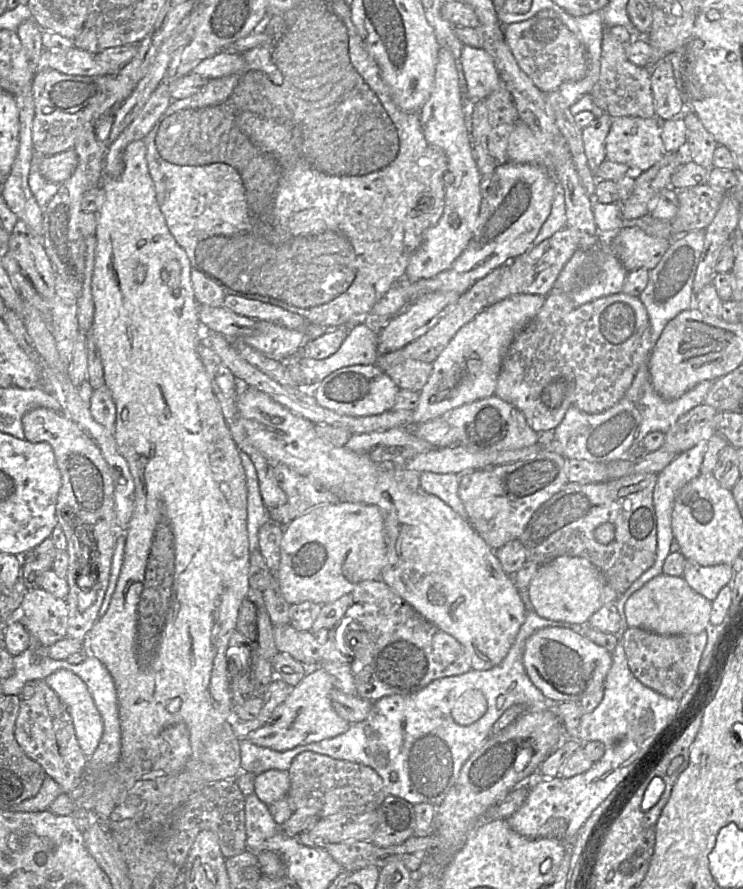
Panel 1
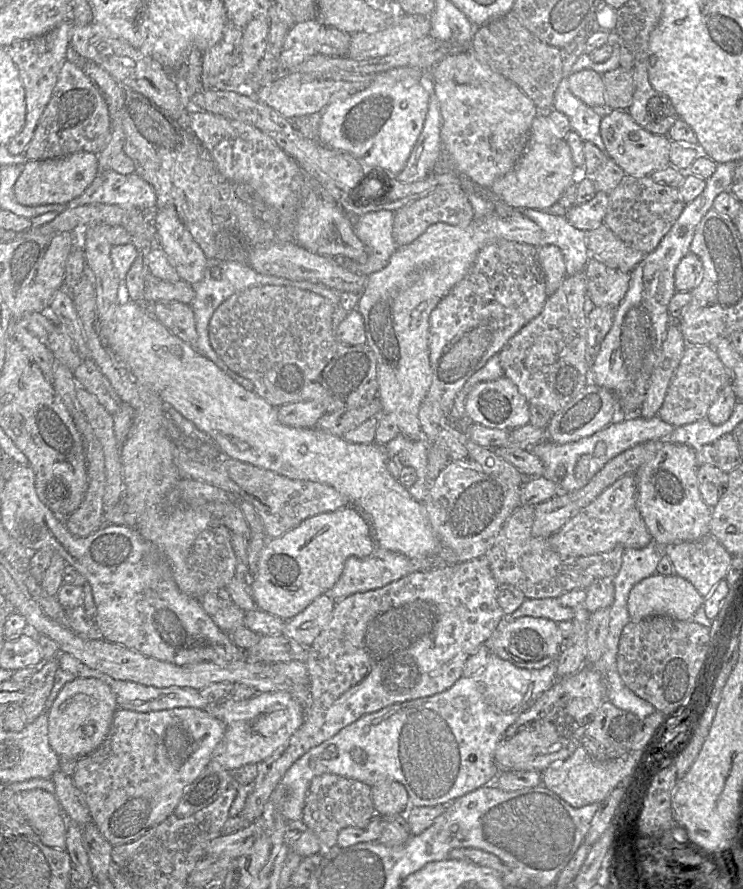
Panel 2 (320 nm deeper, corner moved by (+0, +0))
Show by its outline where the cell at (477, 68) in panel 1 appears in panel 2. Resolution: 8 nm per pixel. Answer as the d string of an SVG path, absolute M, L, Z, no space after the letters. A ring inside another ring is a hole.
M473 52L446 56L432 68L431 77L442 116L443 152L451 157L457 173L490 188L525 152L532 121L540 111L513 81L482 63Z

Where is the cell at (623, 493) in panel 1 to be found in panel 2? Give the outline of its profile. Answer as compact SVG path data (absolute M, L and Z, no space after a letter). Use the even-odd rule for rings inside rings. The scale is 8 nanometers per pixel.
M519 506L503 525L494 544L485 554L490 570L499 585L511 585L521 591L525 599L558 598L572 590L585 590L596 580L614 578L620 570L624 548L586 557L563 557L551 548L548 538L534 537L531 533L535 506Z

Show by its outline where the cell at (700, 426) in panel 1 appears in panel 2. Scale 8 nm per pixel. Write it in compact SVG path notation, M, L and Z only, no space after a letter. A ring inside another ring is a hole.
M634 474L615 481L586 507L552 534L548 543L563 557L586 557L602 554L621 546L641 549L653 541L637 508L637 485Z

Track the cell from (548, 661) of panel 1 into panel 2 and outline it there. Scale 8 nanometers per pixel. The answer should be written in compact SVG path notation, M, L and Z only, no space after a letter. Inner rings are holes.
M521 617L511 622L501 619L492 635L484 642L489 653L524 669L540 669L554 661L559 655L561 639L557 624L551 620Z

